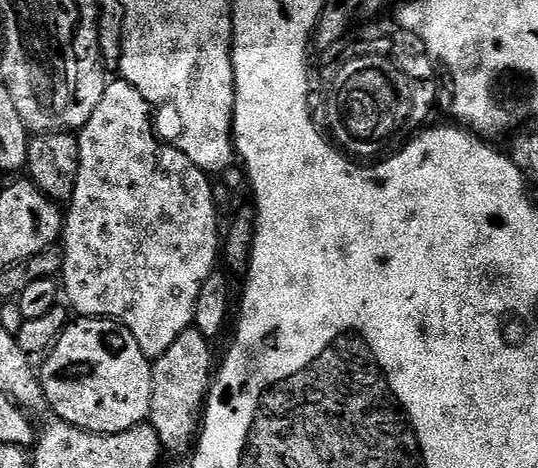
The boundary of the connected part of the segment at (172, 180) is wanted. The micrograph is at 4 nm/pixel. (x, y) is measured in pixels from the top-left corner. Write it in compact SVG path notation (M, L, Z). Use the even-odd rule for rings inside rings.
M116 78L116 81L113 79L106 84L105 94L98 106L95 107L94 114L90 116L90 120L86 122L84 128L79 129L80 165L78 166L78 182L73 186L70 203L67 205L69 208L66 208L62 233L62 251L64 254L62 292L63 295L64 292L68 295L69 302L67 301L67 303L73 313L84 318L116 320L122 326L126 326L126 330L130 330L130 334L134 334L138 346L142 346L142 354L146 354L149 360L154 362L162 354L166 354L166 350L170 350L170 346L178 339L178 334L182 334L186 329L193 327L192 315L194 314L194 306L198 302L198 290L202 290L202 282L206 282L208 275L217 267L216 256L218 260L222 252L222 232L216 229L218 207L212 197L214 184L209 173L203 172L198 166L194 166L194 162L190 162L190 158L186 158L186 154L182 154L179 147L172 145L171 148L170 145L163 144L156 137L156 132L152 129L151 112L154 112L153 105L149 104L146 98L142 98L142 94L138 94L138 90L134 90L134 86L130 86L122 78ZM163 220L176 221L172 225L160 224Z

